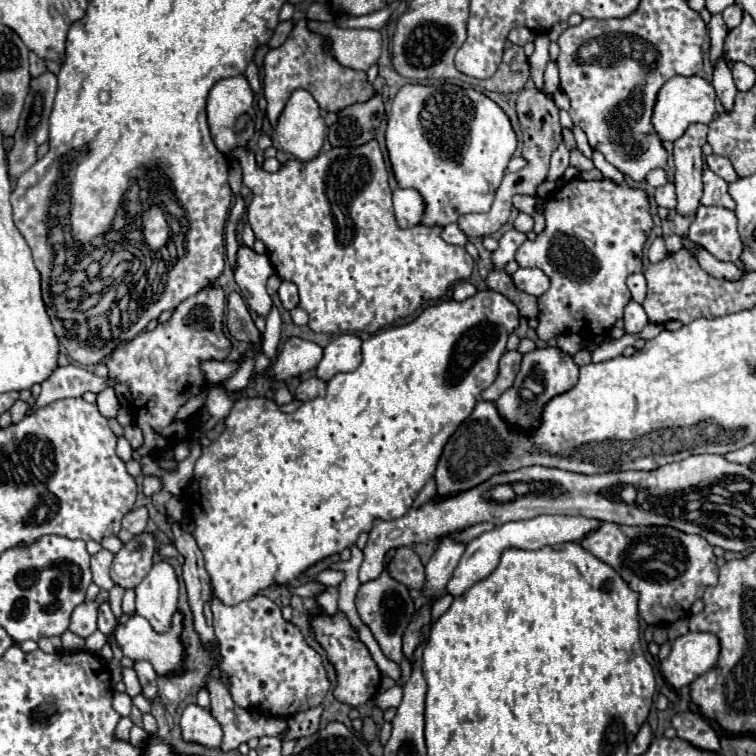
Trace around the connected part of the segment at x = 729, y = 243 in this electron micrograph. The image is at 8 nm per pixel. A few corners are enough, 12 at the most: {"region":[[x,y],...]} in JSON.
{"region":[[699,207],[689,241],[719,261],[741,261],[737,217],[729,209]]}

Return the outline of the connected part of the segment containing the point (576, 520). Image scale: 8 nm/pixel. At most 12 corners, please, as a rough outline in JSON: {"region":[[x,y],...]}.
{"region":[[537,515],[467,543],[445,591],[465,593],[507,547],[583,541],[599,519]]}

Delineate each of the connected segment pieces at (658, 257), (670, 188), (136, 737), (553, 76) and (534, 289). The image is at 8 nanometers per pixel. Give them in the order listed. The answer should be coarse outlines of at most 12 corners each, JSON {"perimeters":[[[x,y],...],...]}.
{"perimeters":[[[657,237],[649,247],[649,261],[659,263],[669,253],[663,237]],[[675,185],[657,187],[655,201],[659,207],[675,209]],[[133,725],[129,742],[144,747],[149,735],[143,728]],[[555,61],[545,69],[545,91],[559,89],[559,69]],[[537,267],[513,273],[517,289],[541,297],[551,285]]]}

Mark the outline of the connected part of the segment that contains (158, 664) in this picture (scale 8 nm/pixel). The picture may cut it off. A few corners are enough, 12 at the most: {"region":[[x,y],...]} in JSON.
{"region":[[183,613],[165,633],[133,615],[115,639],[159,677],[185,673]]}

